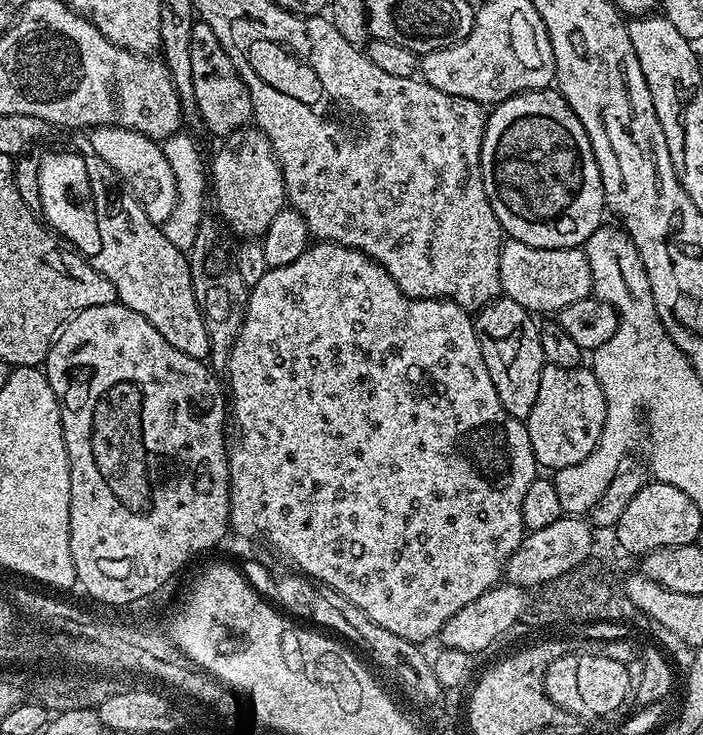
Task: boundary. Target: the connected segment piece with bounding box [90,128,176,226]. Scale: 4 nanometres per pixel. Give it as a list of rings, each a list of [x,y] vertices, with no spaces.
[[[93,128],[90,136],[92,136],[91,151],[100,162],[110,167],[117,177],[120,175],[128,180],[144,180],[144,193],[141,194],[139,203],[152,221],[163,226],[170,218],[170,214],[174,214],[176,201],[174,170],[170,170],[170,162],[166,162],[163,147],[148,136],[125,128]]]

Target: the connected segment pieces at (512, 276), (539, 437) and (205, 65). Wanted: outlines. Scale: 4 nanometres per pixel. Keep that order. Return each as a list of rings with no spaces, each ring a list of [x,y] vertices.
[[[510,238],[501,245],[499,274],[501,291],[533,314],[559,313],[569,304],[593,293],[593,275],[581,247],[538,248]]]
[[[545,363],[542,382],[538,382],[538,402],[534,402],[534,410],[530,410],[526,421],[530,434],[530,446],[534,450],[537,465],[541,469],[549,468],[549,470],[578,466],[578,462],[582,462],[582,458],[586,458],[594,450],[594,446],[598,446],[598,438],[602,438],[607,405],[602,386],[592,373],[591,367],[563,368]]]
[[[203,22],[193,24],[190,30],[190,66],[194,70],[196,109],[217,138],[229,136],[252,120],[252,99],[246,82],[242,82],[234,62],[230,62],[230,54],[222,50],[214,30]]]

